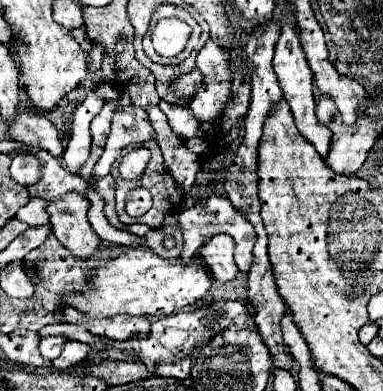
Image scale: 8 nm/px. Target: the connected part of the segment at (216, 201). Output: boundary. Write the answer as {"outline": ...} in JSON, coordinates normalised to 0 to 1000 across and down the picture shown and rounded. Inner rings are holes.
{"outline":[[[556,488],[551,504],[540,504],[530,519],[509,519],[509,529],[488,535],[467,545],[467,570],[473,570],[473,596],[478,596],[478,642],[473,642],[473,662],[483,673],[499,668],[499,657],[514,647],[514,637],[530,627],[535,611],[546,611],[546,601],[561,601],[561,596],[593,596],[608,606],[614,616],[614,673],[624,683],[624,693],[645,698],[650,683],[655,683],[655,637],[666,627],[666,586],[661,575],[629,550],[629,540],[614,535],[614,524],[587,504],[577,499],[572,488]]]}

